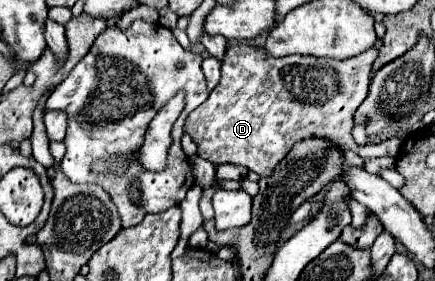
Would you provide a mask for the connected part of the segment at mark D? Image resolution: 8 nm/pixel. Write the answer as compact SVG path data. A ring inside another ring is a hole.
M231 44L225 58L223 58L223 66L221 66L221 82L215 86L215 90L209 94L209 98L197 106L185 120L185 134L189 134L193 138L193 142L197 144L197 154L205 160L209 160L211 164L219 166L219 164L237 164L237 166L243 166L259 176L271 176L271 172L277 168L277 164L289 154L289 150L293 148L295 142L307 138L307 136L321 136L321 138L327 138L335 144L339 144L343 150L353 150L357 152L361 158L379 158L379 156L397 156L401 152L401 144L403 140L399 138L391 138L391 140L385 140L385 142L379 142L379 144L373 144L373 146L359 146L353 138L351 138L351 130L355 126L353 121L353 115L355 108L359 108L359 104L365 100L367 96L367 84L371 82L371 66L377 58L377 50L375 48L369 48L365 52L361 52L359 56L351 56L347 60L333 60L333 58L313 58L313 56L283 56L283 58L273 58L273 56L267 56L263 52L263 48L255 48L251 44Z

